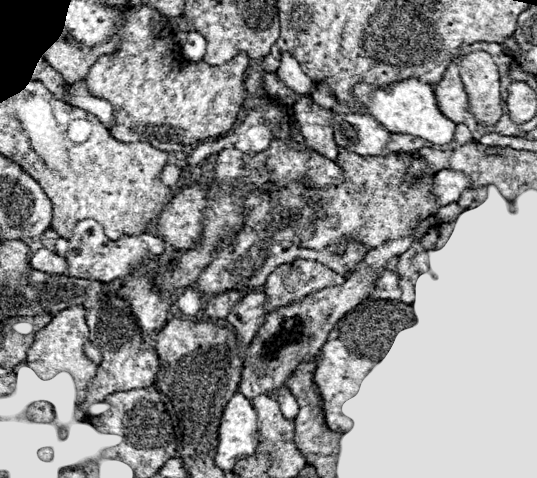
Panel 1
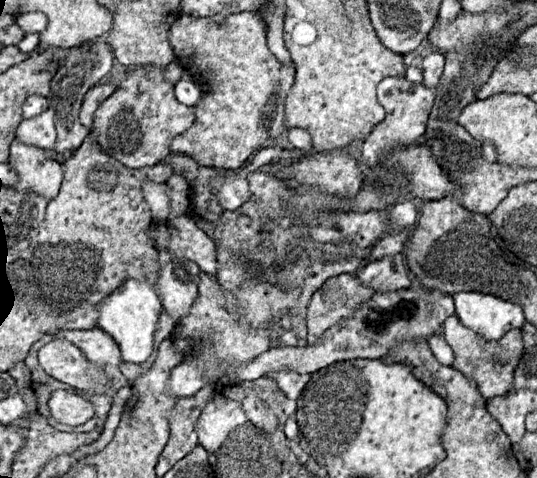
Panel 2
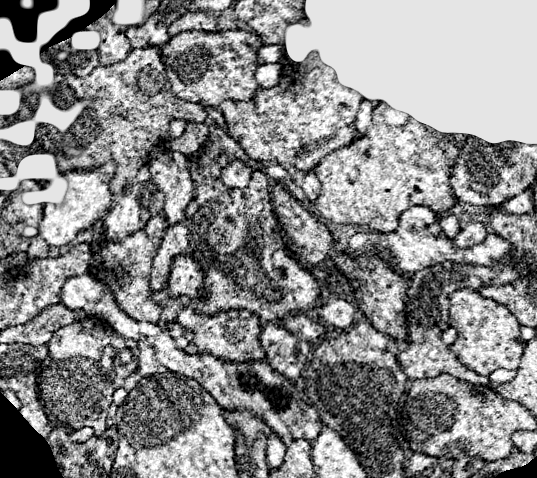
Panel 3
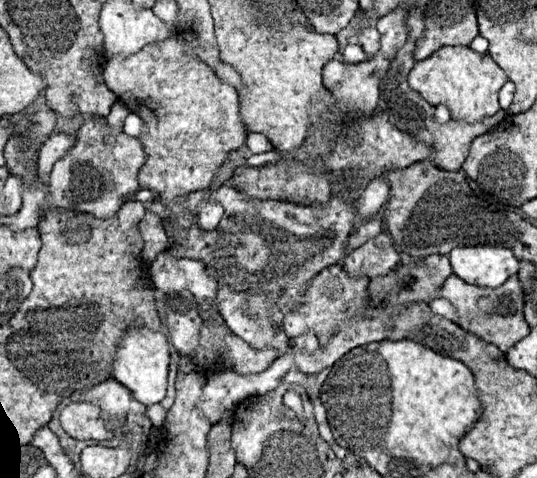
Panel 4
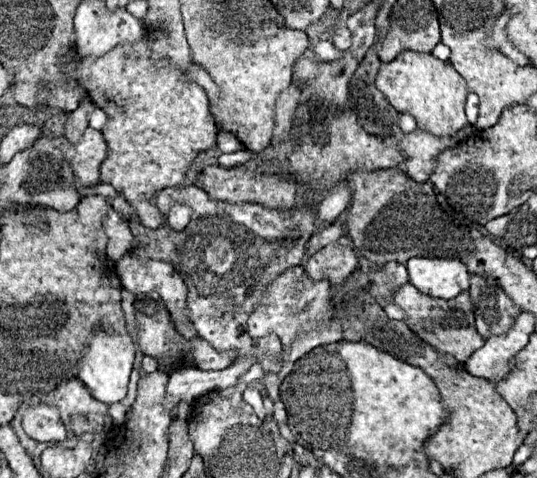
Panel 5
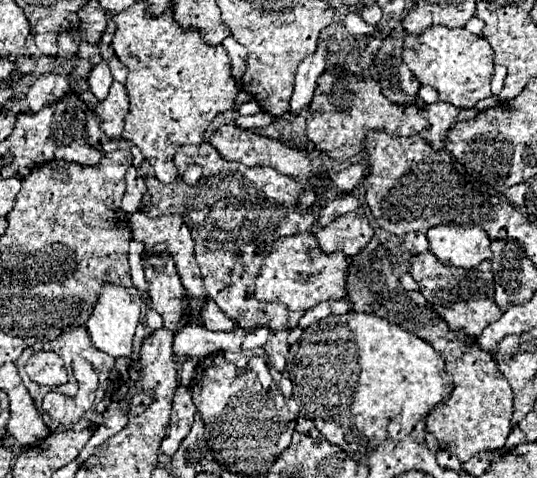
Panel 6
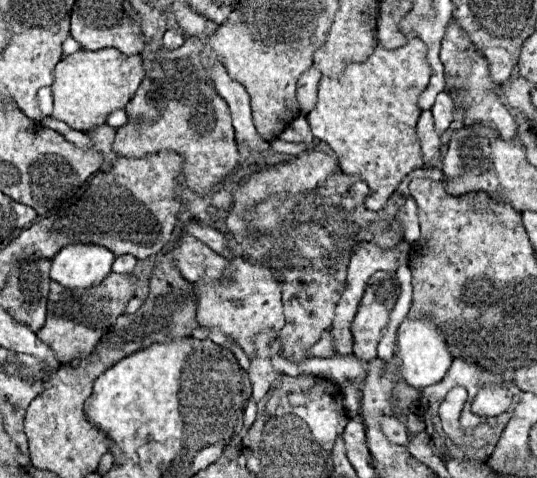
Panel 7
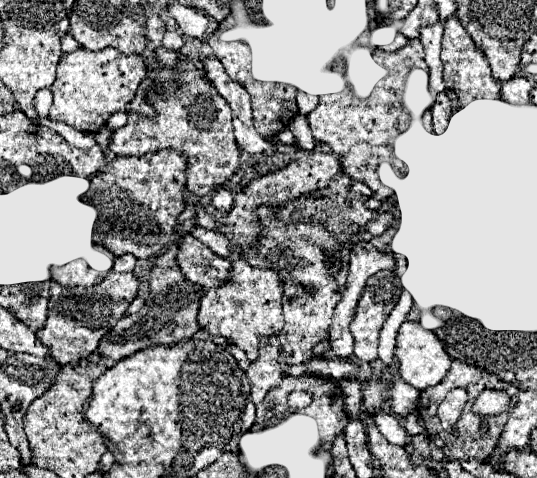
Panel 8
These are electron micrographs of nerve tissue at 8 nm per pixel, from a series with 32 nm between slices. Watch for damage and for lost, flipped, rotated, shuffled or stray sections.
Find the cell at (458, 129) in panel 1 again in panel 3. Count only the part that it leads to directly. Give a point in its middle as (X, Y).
(37, 248)

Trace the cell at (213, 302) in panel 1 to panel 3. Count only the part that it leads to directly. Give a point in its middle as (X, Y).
(303, 328)

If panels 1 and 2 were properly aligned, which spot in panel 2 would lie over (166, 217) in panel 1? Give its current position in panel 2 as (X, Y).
(337, 155)

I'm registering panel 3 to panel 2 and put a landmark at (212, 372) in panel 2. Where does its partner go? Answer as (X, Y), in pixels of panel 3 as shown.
(100, 304)

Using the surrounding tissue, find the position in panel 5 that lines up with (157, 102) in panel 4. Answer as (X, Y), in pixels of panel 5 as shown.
(126, 98)

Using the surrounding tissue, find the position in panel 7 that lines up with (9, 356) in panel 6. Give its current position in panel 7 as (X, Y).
(529, 387)

